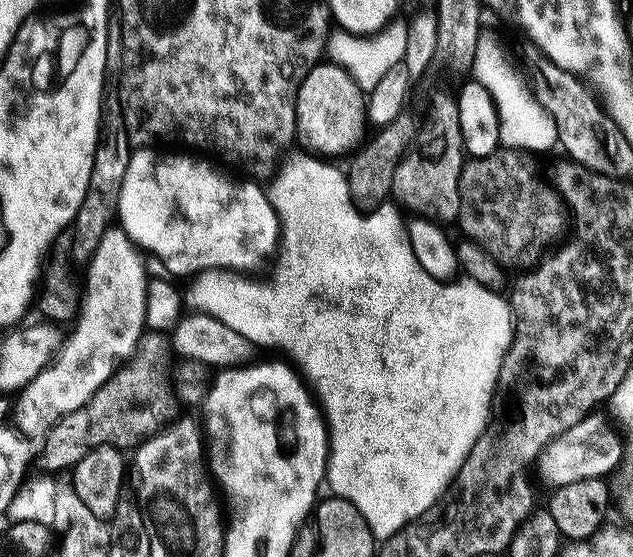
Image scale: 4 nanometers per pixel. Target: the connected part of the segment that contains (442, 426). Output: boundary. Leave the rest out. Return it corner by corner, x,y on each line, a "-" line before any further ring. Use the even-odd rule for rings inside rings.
326,167
322,171
322,191
273,191
269,192
270,204
278,215
280,228
280,259
282,268
278,275
282,278
279,287
268,287
257,283
254,277
243,277
232,271
200,271
189,280
190,288
184,291
184,303
191,312
201,313
236,329
251,345
279,347
291,355
297,370
312,388
317,402
322,408
326,421
328,450
326,453
325,482
335,496
344,501
352,501
360,509
360,517
368,521
375,540
385,541
409,523
416,523
427,511
435,510
440,500
449,492
455,475
464,465
472,445
484,433
486,422
490,420
490,402
494,399
494,386
498,380
498,370
502,358
510,347
512,316
510,305
491,288
462,277
457,281
443,281
429,275
416,261
412,245
406,237
403,220
398,220
399,208
393,202
379,203
377,207
363,213
350,195
346,171
338,167

